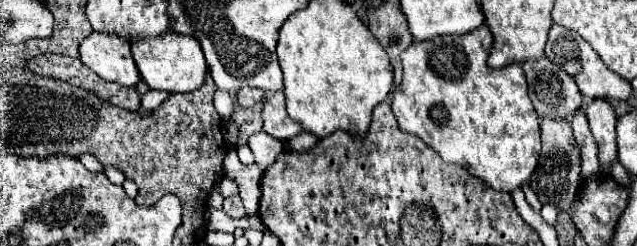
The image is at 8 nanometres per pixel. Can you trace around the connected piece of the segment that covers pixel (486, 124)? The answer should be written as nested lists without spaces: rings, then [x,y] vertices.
[[[487,25],[465,37],[435,37],[421,45],[411,45],[401,53],[403,83],[393,91],[393,113],[403,133],[417,135],[425,145],[435,149],[445,163],[457,163],[471,175],[481,177],[489,187],[503,193],[513,193],[527,183],[539,163],[541,153],[540,123],[531,99],[521,65],[509,69],[489,69],[487,59],[493,47],[493,37]]]

